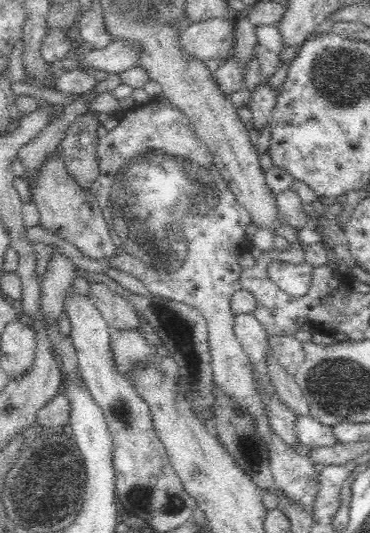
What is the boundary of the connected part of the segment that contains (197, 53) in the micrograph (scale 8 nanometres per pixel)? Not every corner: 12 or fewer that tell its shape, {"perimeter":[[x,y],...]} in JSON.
{"perimeter":[[225,19],[197,21],[179,32],[181,49],[222,65],[234,44]]}

